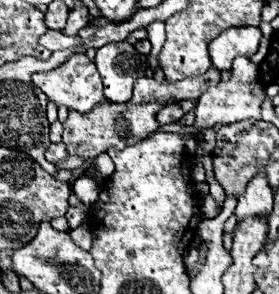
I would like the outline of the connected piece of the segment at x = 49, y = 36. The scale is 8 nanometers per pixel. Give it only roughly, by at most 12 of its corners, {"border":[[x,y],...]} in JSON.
{"border":[[49,30],[41,44],[51,52],[83,48],[79,36]]}

